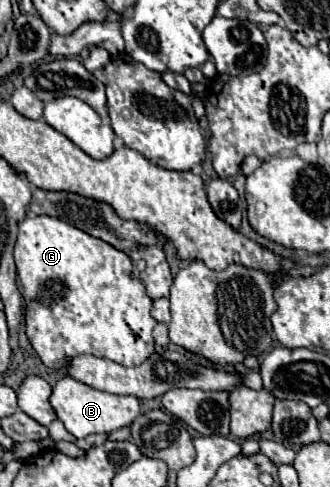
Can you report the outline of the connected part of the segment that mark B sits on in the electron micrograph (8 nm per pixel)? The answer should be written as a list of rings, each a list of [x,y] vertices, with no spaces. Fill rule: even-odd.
[[[62,376],[50,396],[50,404],[56,410],[58,420],[74,438],[86,438],[88,434],[110,434],[118,428],[130,426],[132,420],[140,414],[140,404],[136,396],[116,396],[110,392],[96,390],[72,376]]]

